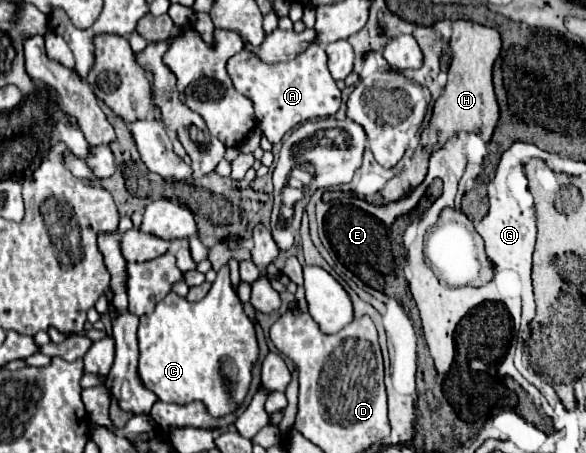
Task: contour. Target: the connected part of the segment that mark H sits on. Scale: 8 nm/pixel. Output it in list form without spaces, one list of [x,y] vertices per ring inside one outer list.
[[[464,19],[454,21],[450,45],[454,49],[454,55],[452,55],[452,65],[448,71],[448,85],[446,85],[442,97],[436,101],[432,119],[420,137],[414,165],[410,169],[404,169],[402,173],[398,173],[392,181],[388,181],[386,189],[380,193],[382,205],[396,201],[396,199],[402,199],[408,195],[410,189],[418,187],[428,173],[430,155],[434,151],[442,149],[444,143],[448,139],[452,139],[456,133],[462,133],[462,131],[464,133],[478,133],[484,139],[484,143],[488,143],[492,133],[494,133],[494,127],[500,119],[500,107],[496,103],[494,85],[492,85],[492,67],[494,67],[494,61],[498,59],[500,49],[502,49],[502,41],[500,41],[498,31],[492,27],[484,27],[480,23],[474,23],[474,21],[464,21]]]

